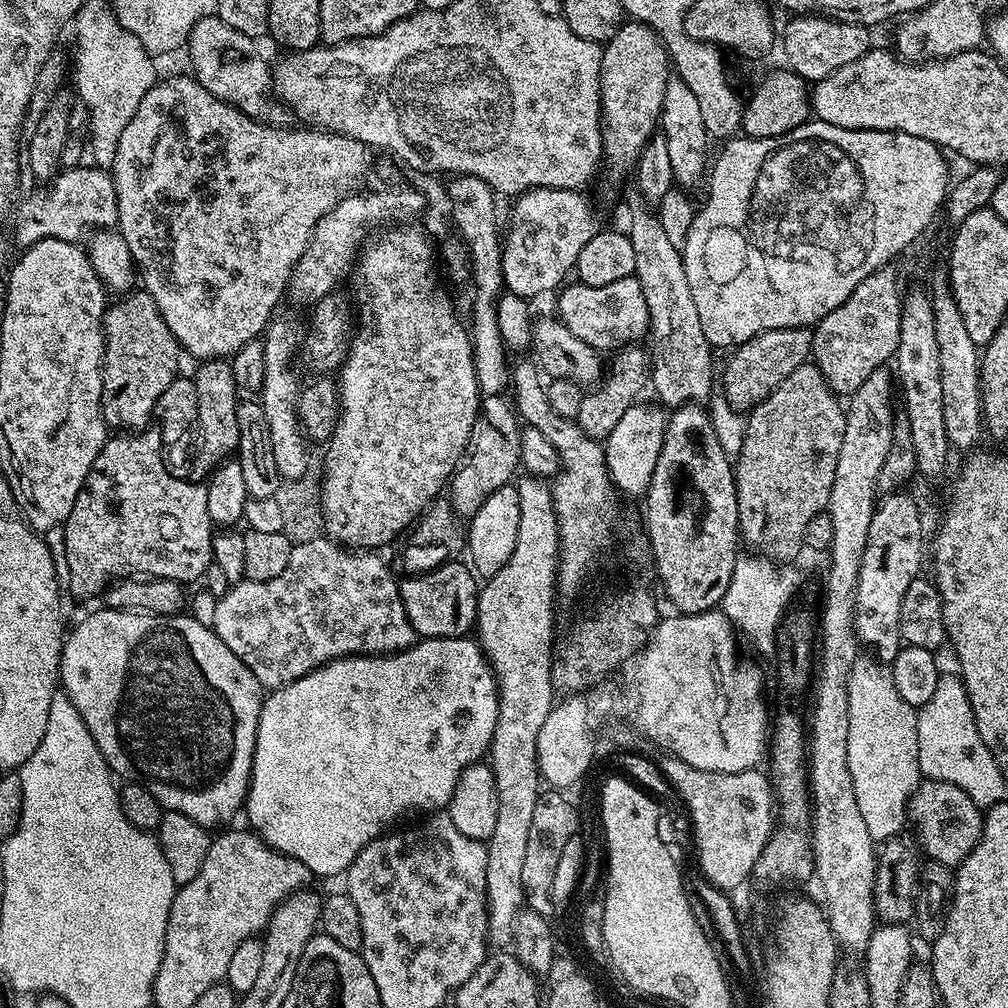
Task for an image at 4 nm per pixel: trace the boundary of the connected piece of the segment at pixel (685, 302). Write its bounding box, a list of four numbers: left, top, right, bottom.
[626,211,714,410]

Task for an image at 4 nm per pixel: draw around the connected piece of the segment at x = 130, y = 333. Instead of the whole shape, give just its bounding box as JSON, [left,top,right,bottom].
[102,290,182,433]

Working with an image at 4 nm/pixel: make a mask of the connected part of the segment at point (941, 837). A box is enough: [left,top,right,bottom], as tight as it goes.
[906,779,984,870]

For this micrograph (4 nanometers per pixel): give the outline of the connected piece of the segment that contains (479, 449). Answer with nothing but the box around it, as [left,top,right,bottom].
[450,395,522,518]

